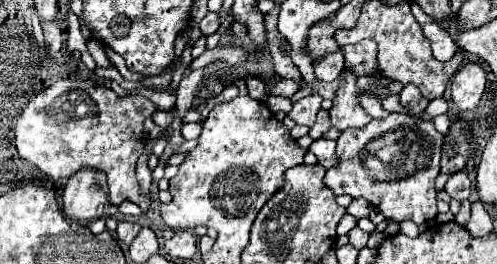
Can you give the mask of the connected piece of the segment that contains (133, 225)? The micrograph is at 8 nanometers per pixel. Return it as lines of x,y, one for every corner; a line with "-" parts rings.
119,222
117,240
125,242
125,244
131,244
133,238
139,234
139,230
141,230
141,224
137,224
137,222

